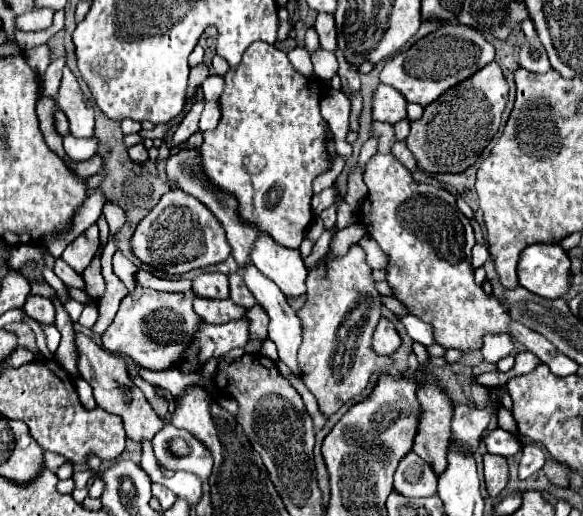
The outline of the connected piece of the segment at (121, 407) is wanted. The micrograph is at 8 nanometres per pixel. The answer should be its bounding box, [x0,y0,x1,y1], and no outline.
[76,332,164,442]

